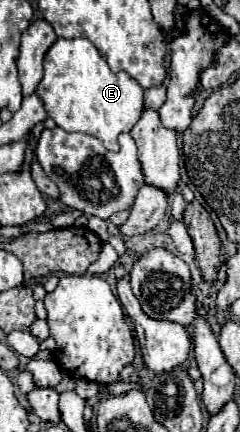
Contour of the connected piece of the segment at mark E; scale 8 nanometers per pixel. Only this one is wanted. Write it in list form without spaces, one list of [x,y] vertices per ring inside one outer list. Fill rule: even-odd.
[[[85,37],[57,39],[47,51],[43,65],[45,75],[37,85],[37,95],[43,99],[49,117],[65,131],[93,135],[109,151],[119,151],[119,133],[131,131],[143,113],[145,89],[125,71],[113,73],[95,45]]]

